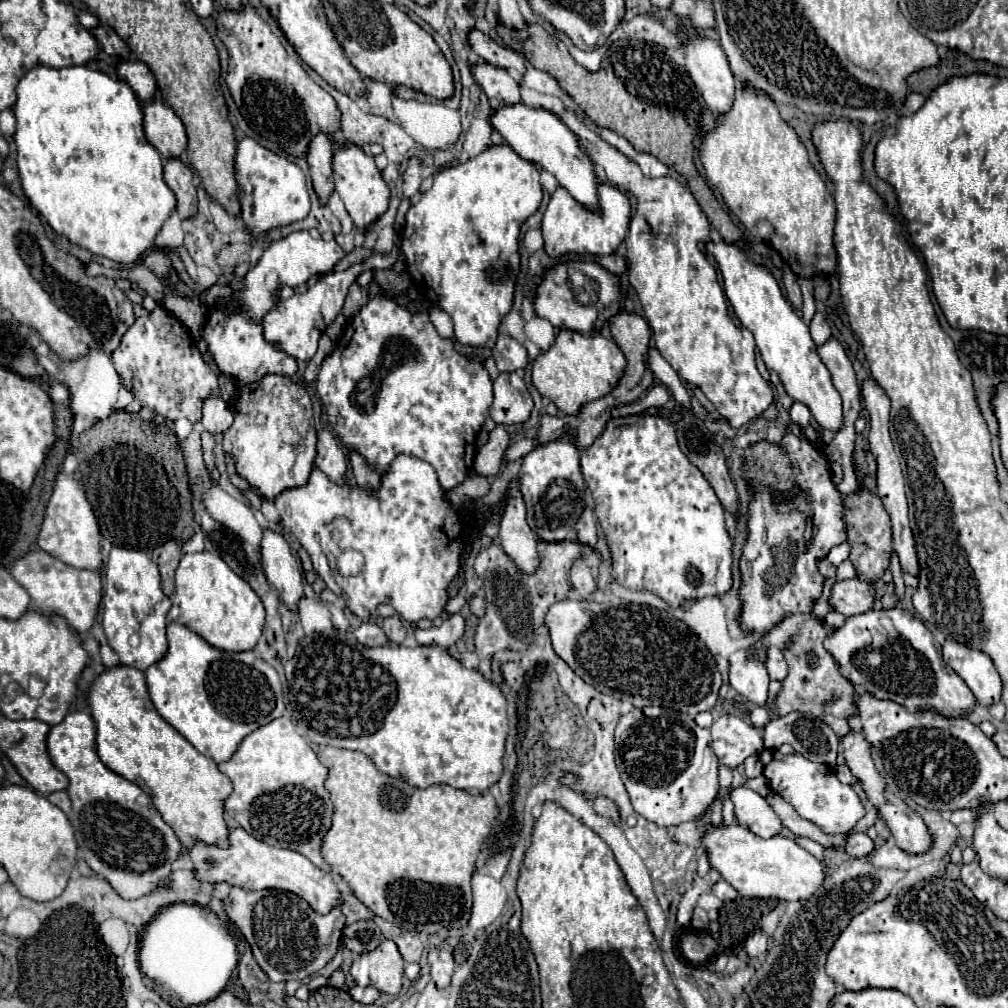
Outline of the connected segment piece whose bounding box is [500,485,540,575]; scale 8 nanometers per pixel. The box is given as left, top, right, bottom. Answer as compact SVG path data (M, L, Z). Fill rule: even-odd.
M510 485L510 501L500 519L500 543L520 573L534 575L540 569L536 539L526 523L526 507L522 495L518 489L514 489L514 485Z

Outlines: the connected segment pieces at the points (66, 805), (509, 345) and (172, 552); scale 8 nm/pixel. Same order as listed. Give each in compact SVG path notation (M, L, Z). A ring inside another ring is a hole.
M56 791L56 793L50 793L48 795L48 801L58 805L64 813L70 813L70 799L68 799L68 793L66 791Z
M504 333L498 335L498 341L496 341L496 347L492 349L492 355L494 355L494 361L496 361L500 373L522 371L528 365L526 347Z
M166 541L162 547L156 549L156 565L160 567L160 575L162 575L162 589L168 597L174 595L174 571L180 563L182 557L182 549L176 541Z

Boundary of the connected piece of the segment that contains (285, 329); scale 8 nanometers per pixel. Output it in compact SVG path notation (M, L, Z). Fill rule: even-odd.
M396 237L392 250L388 254L378 254L369 257L363 263L355 264L346 269L346 271L334 271L328 275L322 275L316 285L308 287L302 293L294 293L290 299L278 299L274 303L274 307L260 319L262 325L262 335L268 343L272 343L278 351L288 353L290 357L294 357L296 361L310 361L316 353L318 347L318 339L324 333L324 329L338 317L338 313L342 311L344 299L348 295L350 285L358 279L360 273L372 270L390 269L397 261L401 240Z

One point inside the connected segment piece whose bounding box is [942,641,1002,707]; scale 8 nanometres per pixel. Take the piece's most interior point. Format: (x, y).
(978, 672)

